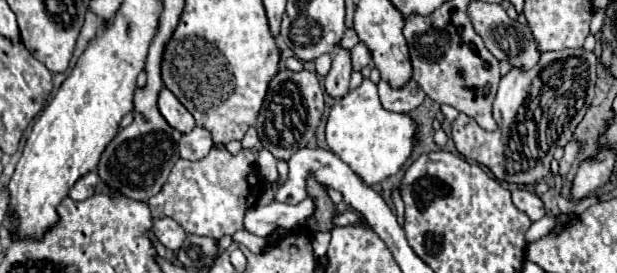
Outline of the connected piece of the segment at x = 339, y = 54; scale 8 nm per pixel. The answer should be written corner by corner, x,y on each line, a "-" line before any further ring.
345,48
337,50
333,56
333,66
325,76
325,92
333,98
343,98
349,92
351,78
351,58

